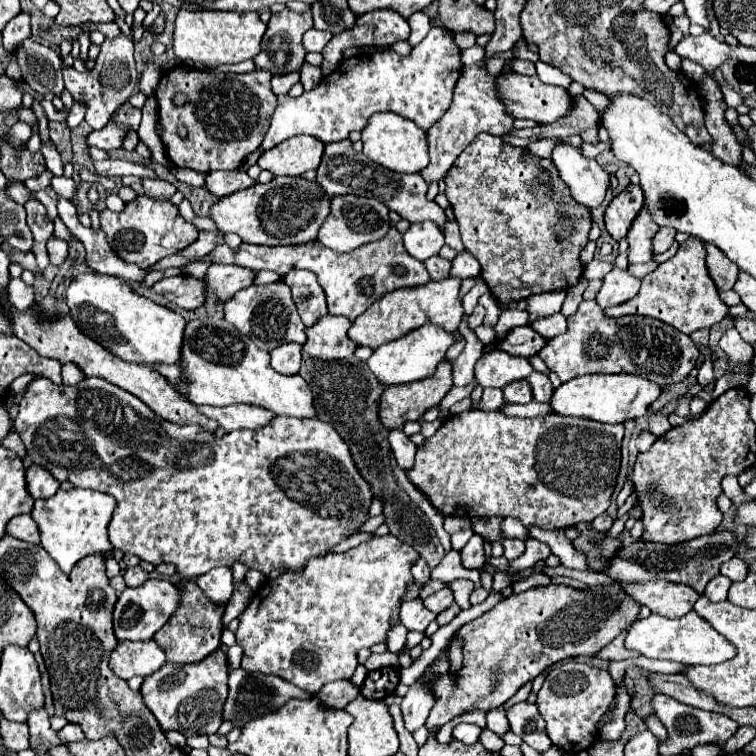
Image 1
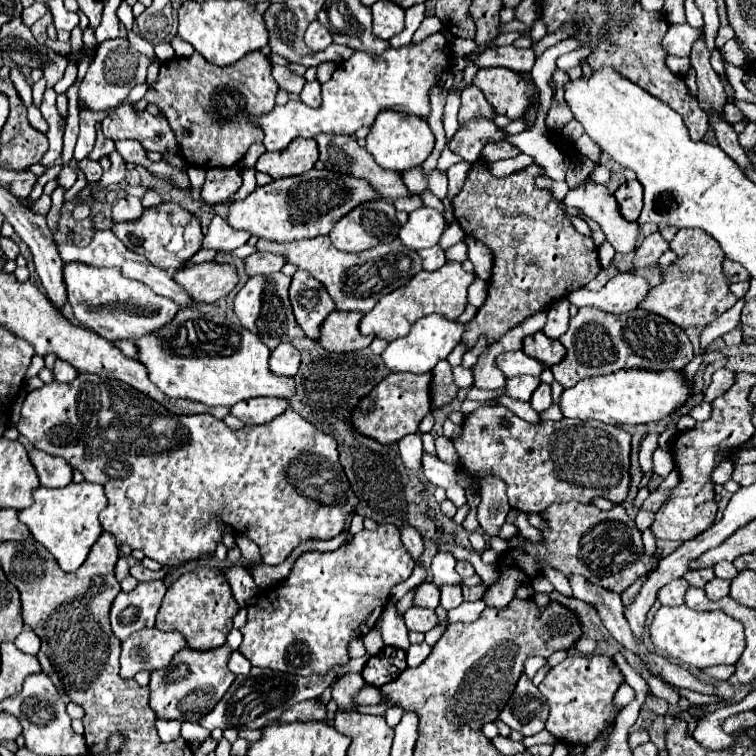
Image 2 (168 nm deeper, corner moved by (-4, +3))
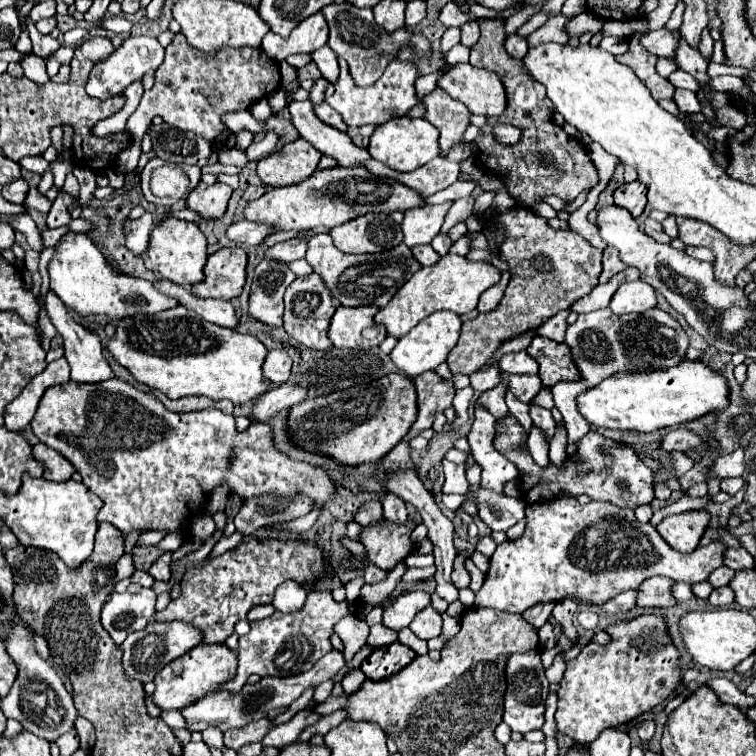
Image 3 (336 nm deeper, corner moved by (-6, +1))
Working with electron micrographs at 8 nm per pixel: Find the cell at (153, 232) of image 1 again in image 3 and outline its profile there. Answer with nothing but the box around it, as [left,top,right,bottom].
[142,218,208,286]

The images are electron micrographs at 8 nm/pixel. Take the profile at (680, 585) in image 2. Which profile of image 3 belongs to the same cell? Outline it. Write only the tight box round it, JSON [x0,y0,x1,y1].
[636,576,676,608]

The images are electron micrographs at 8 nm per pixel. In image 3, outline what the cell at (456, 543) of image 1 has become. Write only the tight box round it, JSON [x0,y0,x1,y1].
[404,554,434,568]

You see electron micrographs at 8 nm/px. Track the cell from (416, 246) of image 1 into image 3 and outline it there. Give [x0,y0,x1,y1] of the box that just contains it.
[402,202,453,248]

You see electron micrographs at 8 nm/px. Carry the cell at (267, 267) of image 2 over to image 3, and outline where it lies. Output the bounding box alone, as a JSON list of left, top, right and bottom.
[266,238,308,264]

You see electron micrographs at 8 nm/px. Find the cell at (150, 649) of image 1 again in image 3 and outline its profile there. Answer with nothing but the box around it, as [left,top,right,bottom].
[122,620,202,684]

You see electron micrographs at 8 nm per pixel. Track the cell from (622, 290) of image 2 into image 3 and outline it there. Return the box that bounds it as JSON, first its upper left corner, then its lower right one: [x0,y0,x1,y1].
[610,280,656,314]

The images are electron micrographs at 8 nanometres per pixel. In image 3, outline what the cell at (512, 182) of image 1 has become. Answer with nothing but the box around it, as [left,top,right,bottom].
[446,206,602,376]

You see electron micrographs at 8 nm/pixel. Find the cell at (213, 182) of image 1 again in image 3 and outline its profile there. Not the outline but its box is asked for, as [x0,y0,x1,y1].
[186,182,232,220]

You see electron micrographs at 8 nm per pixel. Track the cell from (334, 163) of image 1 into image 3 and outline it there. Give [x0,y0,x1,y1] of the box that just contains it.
[290,100,370,166]

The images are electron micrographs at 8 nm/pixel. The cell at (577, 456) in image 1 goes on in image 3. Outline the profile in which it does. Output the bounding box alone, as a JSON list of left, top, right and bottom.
[494,416,654,508]

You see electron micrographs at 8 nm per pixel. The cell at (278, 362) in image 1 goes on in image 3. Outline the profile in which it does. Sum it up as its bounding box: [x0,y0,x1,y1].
[264,350,292,384]

